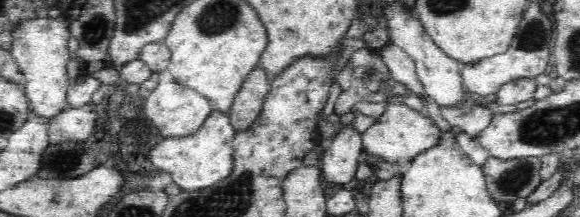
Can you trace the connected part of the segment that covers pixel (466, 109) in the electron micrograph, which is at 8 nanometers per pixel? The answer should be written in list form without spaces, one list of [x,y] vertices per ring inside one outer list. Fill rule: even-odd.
[[[478,102],[472,106],[444,105],[438,108],[438,112],[450,126],[456,130],[461,130],[468,138],[474,138],[496,116],[490,106],[482,106]]]

